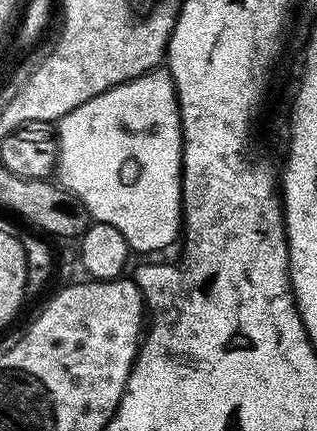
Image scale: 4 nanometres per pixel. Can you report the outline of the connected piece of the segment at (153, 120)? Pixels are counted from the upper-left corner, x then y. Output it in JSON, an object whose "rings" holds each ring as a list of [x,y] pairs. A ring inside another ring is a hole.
{"rings":[[[157,67],[151,73],[144,73],[141,77],[135,77],[133,81],[127,81],[121,85],[115,85],[110,91],[102,91],[102,95],[94,95],[82,107],[74,107],[58,123],[58,148],[54,162],[54,177],[60,188],[69,191],[76,200],[80,201],[83,209],[88,213],[93,222],[109,224],[116,227],[125,236],[129,250],[136,253],[156,253],[164,249],[175,237],[182,233],[182,202],[180,200],[180,164],[182,163],[182,151],[184,150],[184,138],[180,131],[180,105],[176,101],[176,88],[167,68]]]}

